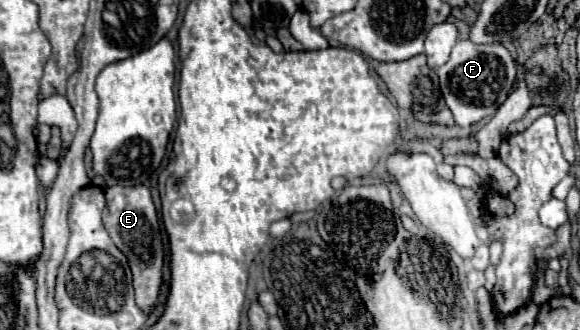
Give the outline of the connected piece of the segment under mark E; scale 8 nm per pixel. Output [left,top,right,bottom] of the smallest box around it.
[103,186,163,314]

